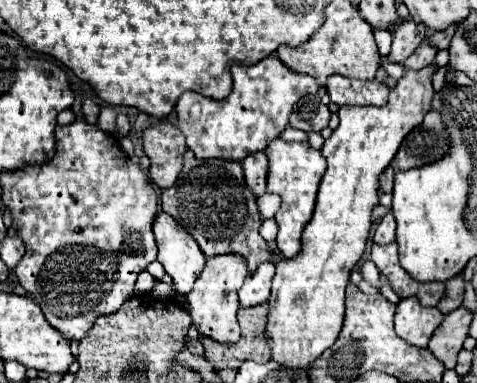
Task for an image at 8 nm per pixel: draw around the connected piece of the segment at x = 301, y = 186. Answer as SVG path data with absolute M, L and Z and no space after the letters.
M274 138L268 144L266 156L270 162L266 192L282 198L282 204L274 216L280 226L276 244L278 244L278 250L284 258L292 258L300 250L300 234L314 212L316 192L318 192L318 184L320 184L324 170L326 170L326 160L308 142L286 142L282 138Z

